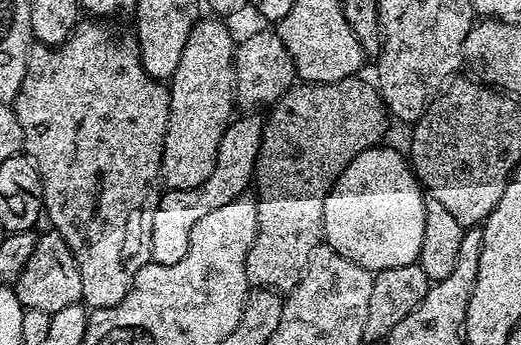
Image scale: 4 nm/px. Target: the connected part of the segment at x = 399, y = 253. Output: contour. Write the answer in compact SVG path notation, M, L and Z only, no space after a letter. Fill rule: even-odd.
M386 146L370 147L360 153L360 157L356 157L356 161L348 165L348 169L344 169L344 173L331 189L330 196L324 201L322 222L325 246L336 249L336 253L375 273L416 263L420 257L420 245L424 245L424 188L418 182L407 156Z

